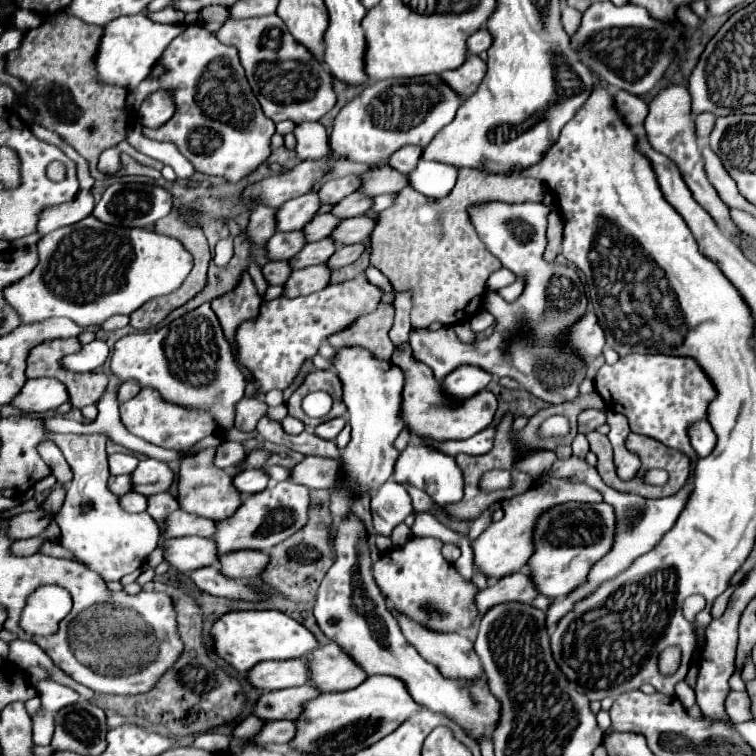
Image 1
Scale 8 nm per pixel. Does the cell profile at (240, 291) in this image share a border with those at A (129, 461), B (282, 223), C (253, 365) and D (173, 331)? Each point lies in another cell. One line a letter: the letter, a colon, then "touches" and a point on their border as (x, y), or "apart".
A: apart
B: apart
C: touches (246, 320)
D: touches (219, 321)

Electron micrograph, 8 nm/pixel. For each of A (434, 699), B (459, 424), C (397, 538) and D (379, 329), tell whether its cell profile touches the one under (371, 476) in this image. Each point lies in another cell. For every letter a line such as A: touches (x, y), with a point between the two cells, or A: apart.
A: touches (340, 522)
B: touches (402, 390)
C: apart
D: touches (365, 349)

